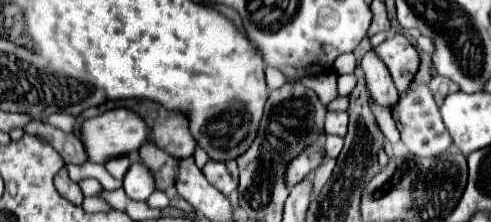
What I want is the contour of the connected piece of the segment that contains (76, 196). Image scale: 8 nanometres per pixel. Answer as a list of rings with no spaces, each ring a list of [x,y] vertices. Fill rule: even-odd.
[[[65,167],[55,175],[55,187],[57,187],[59,195],[65,197],[67,201],[71,201],[73,205],[81,205],[81,203],[83,203],[83,193],[81,193],[79,185],[69,179]]]

